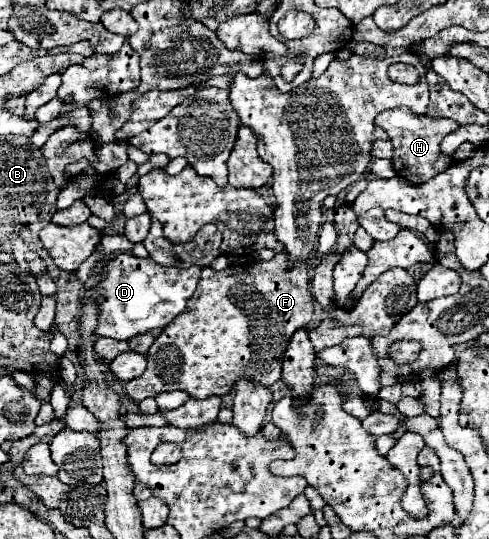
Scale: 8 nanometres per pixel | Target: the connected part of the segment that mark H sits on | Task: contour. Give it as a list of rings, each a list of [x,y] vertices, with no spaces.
[[[395,108],[395,110],[387,110],[381,112],[375,118],[375,124],[379,128],[383,128],[389,136],[389,140],[393,142],[393,168],[397,172],[397,176],[405,178],[411,184],[423,184],[429,178],[437,176],[439,172],[447,170],[451,166],[451,158],[445,156],[441,152],[441,140],[443,136],[447,136],[449,132],[457,130],[459,124],[455,120],[435,120],[429,116],[417,116],[407,108]]]

